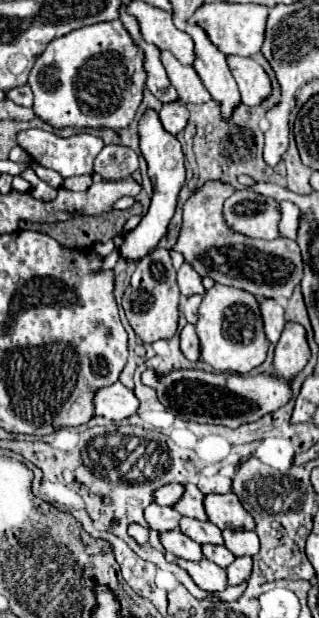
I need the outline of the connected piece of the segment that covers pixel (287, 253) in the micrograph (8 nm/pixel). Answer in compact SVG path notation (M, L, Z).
M208 181L196 189L184 203L182 227L174 251L182 253L198 275L212 277L216 283L232 285L264 299L288 299L302 279L302 257L298 243L292 239L262 241L240 235L224 223L222 205L236 189L224 181Z

